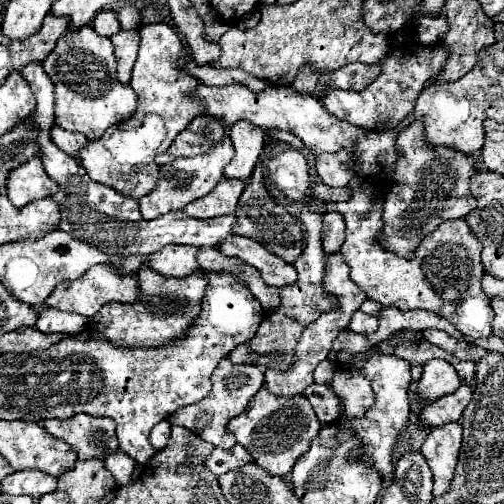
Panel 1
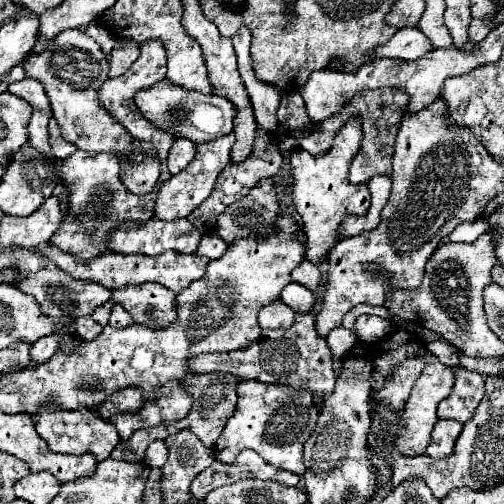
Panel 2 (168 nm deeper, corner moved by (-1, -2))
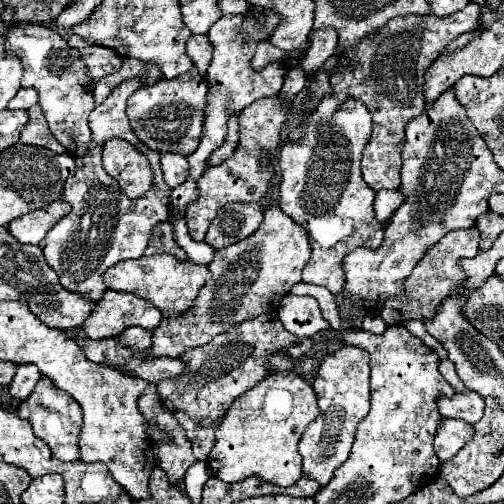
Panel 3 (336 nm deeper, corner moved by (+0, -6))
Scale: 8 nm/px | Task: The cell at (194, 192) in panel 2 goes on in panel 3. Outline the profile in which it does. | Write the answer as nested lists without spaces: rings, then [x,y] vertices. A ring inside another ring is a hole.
[[[249,8],[245,14],[235,14],[235,16],[223,16],[215,22],[215,26],[209,30],[207,38],[213,46],[213,60],[205,72],[205,80],[209,86],[207,92],[207,112],[205,112],[205,120],[203,120],[203,136],[201,136],[201,144],[199,148],[187,158],[189,166],[191,166],[191,176],[185,184],[181,184],[179,188],[173,188],[171,192],[171,204],[179,210],[185,212],[187,204],[191,200],[195,200],[195,196],[199,194],[199,190],[195,188],[195,180],[203,174],[203,170],[207,168],[207,160],[209,154],[219,148],[225,140],[227,134],[227,120],[235,114],[239,114],[247,104],[259,100],[259,98],[267,98],[267,96],[277,96],[279,88],[283,84],[283,76],[285,76],[285,68],[279,62],[271,62],[267,64],[263,70],[253,70],[251,68],[251,58],[255,56],[257,44],[263,40],[269,40],[273,30],[279,24],[279,14],[275,10],[261,10],[261,8]],[[257,18],[263,18],[263,24],[257,24]]]

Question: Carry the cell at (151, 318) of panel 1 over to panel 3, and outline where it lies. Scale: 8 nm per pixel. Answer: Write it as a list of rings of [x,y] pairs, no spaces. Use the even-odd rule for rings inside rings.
[[[107,290],[103,300],[95,306],[95,312],[83,322],[83,332],[93,340],[115,338],[129,326],[141,326],[145,330],[155,330],[161,322],[159,312],[145,304],[135,294],[119,294]]]

